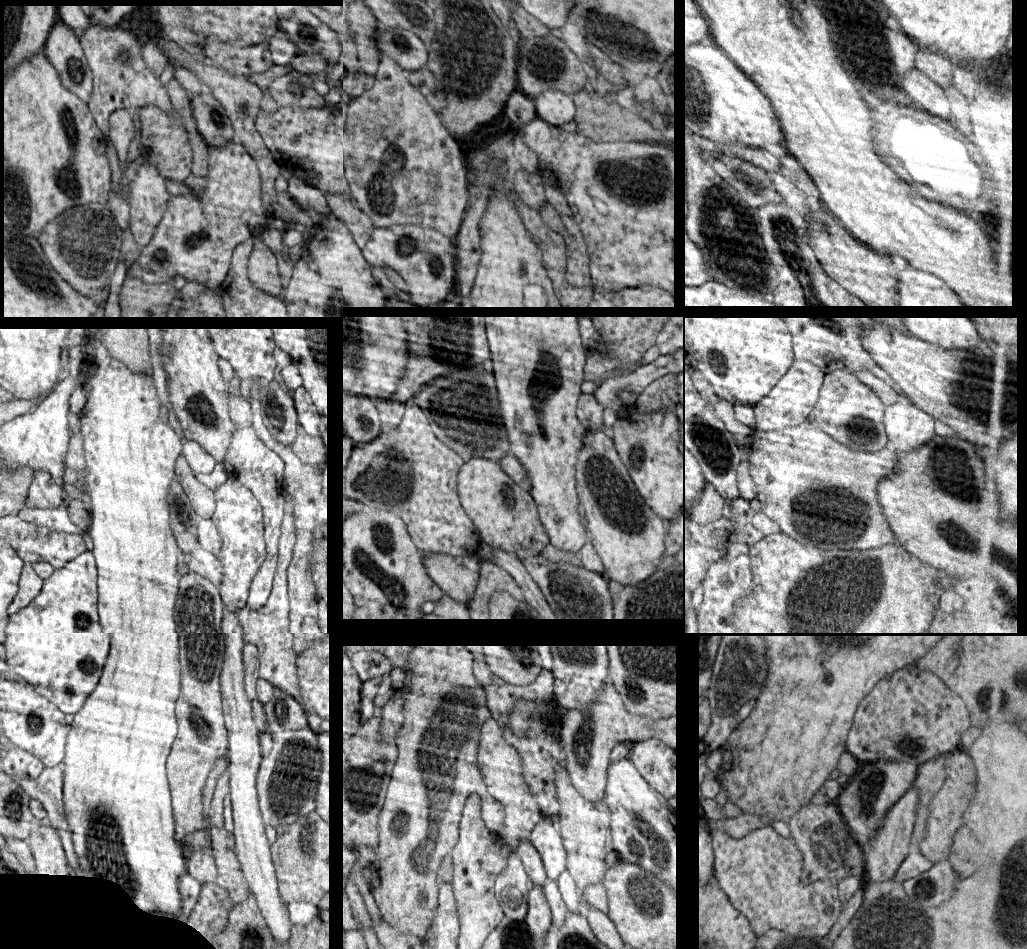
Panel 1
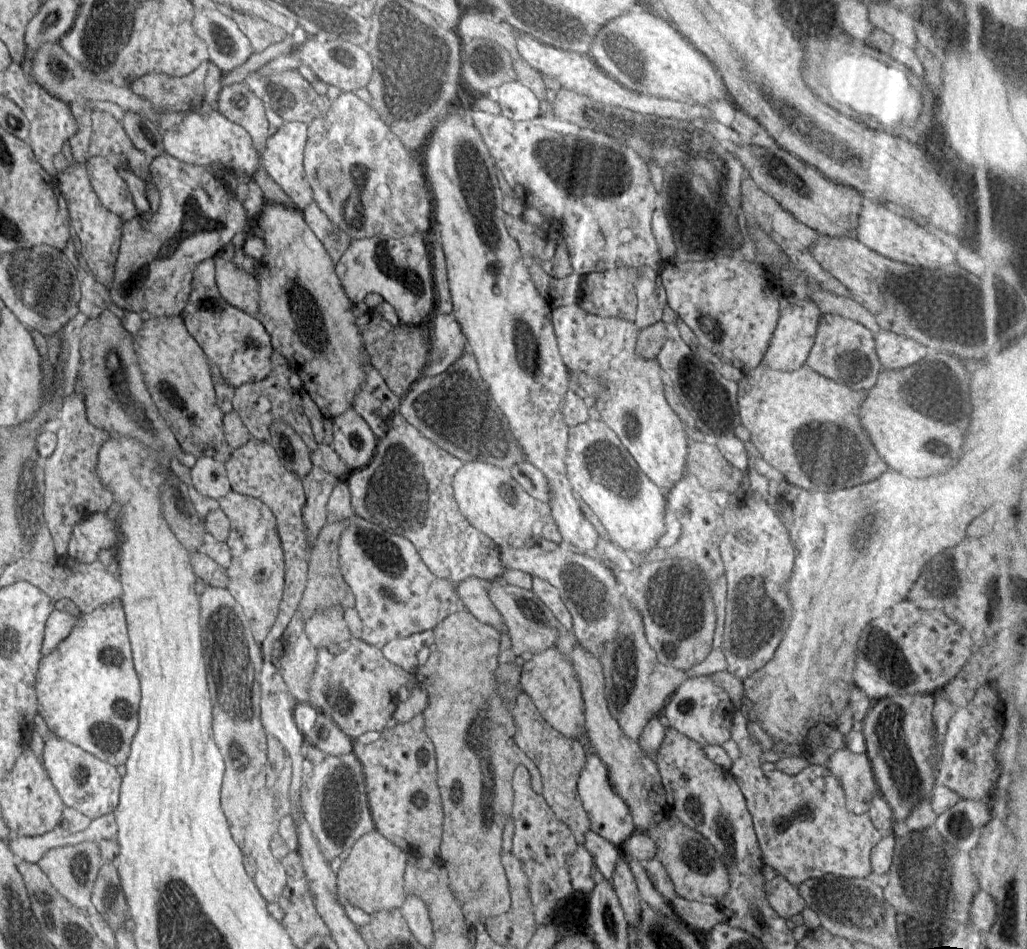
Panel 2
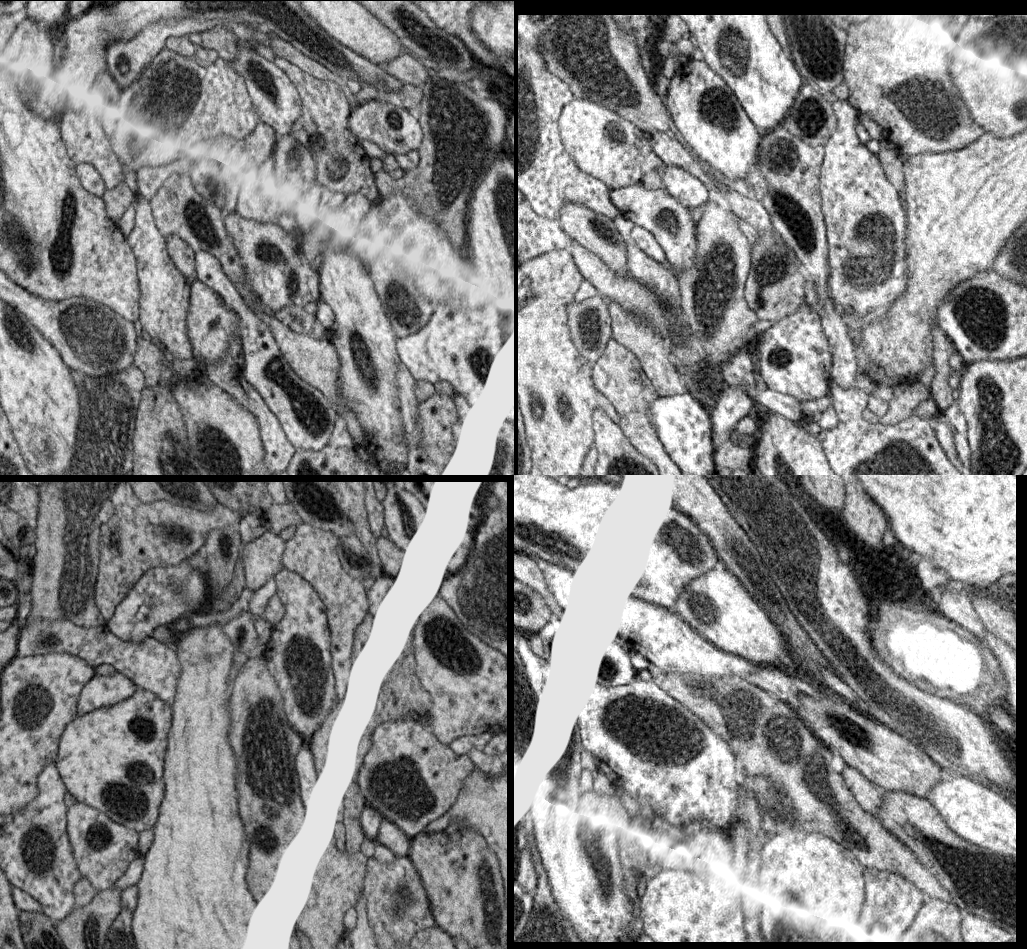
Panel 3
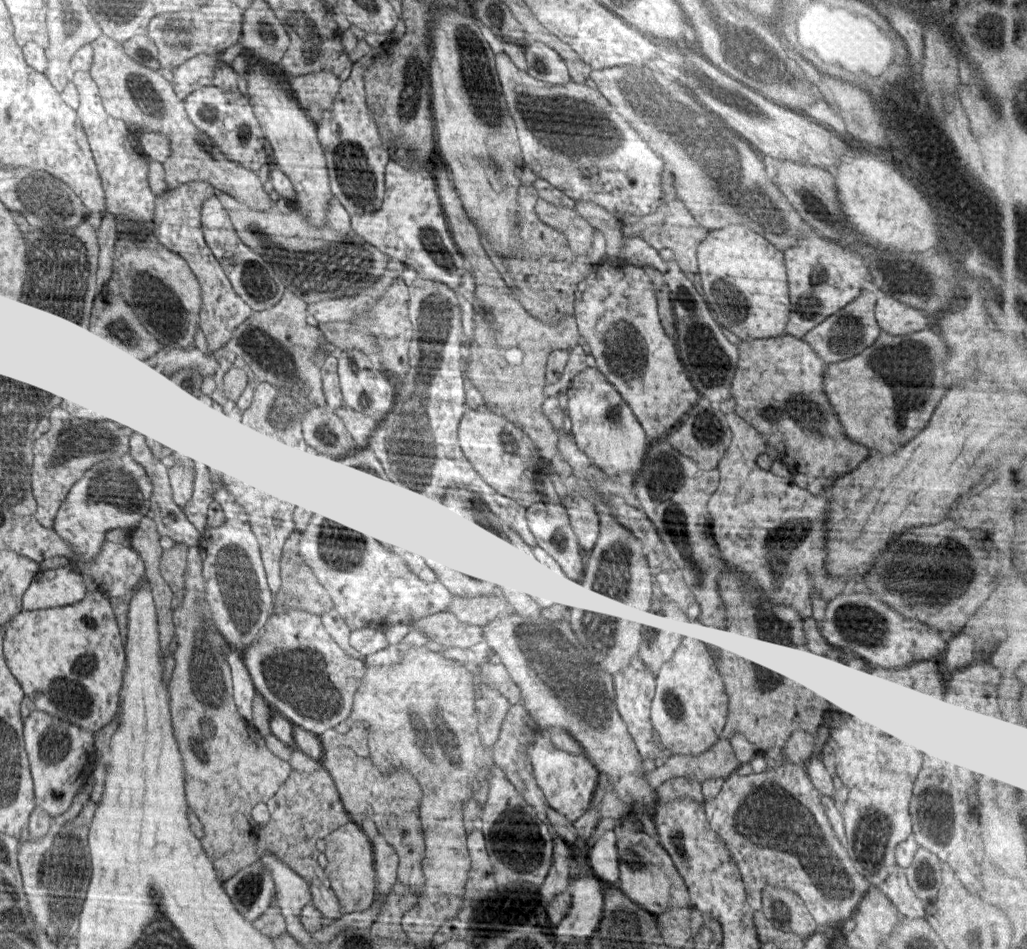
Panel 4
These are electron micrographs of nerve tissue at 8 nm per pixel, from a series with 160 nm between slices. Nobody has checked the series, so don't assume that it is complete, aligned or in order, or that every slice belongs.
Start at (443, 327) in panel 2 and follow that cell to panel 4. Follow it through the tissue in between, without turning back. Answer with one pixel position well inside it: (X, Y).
(418, 446)

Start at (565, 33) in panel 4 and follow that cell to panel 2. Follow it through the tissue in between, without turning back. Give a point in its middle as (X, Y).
(578, 73)

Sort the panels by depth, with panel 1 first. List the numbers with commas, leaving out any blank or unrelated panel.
1, 2, 3, 4

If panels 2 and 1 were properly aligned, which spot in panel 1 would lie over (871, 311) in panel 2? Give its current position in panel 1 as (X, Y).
(881, 375)

